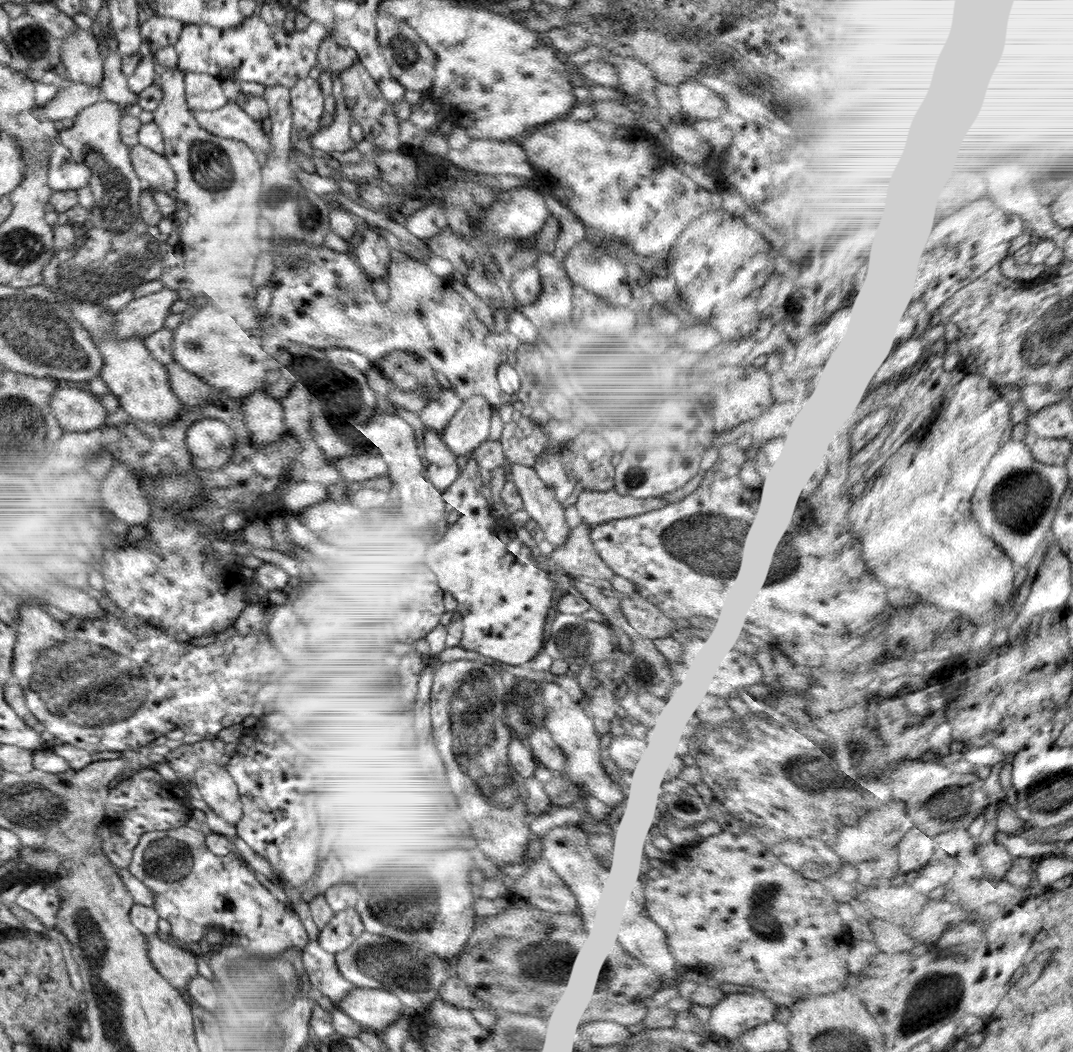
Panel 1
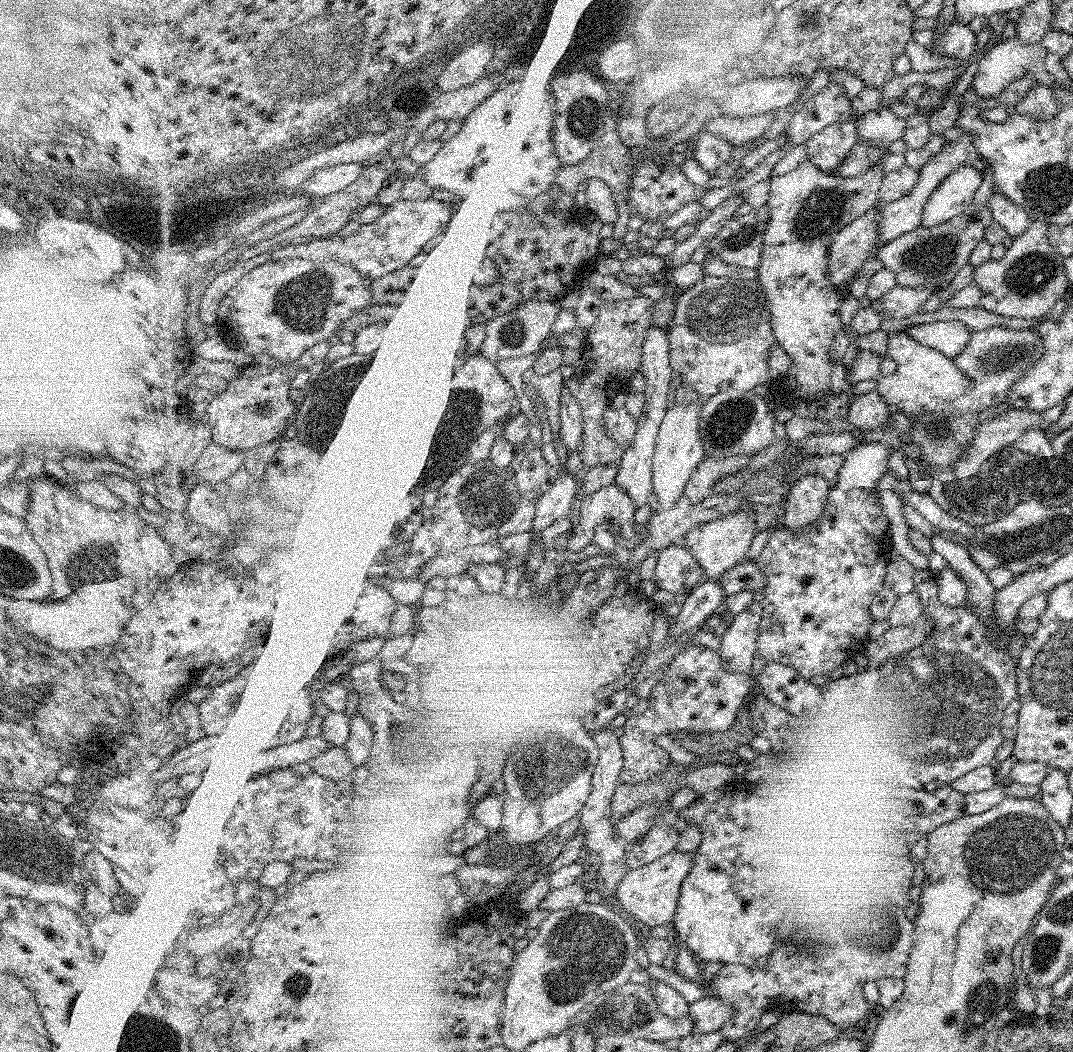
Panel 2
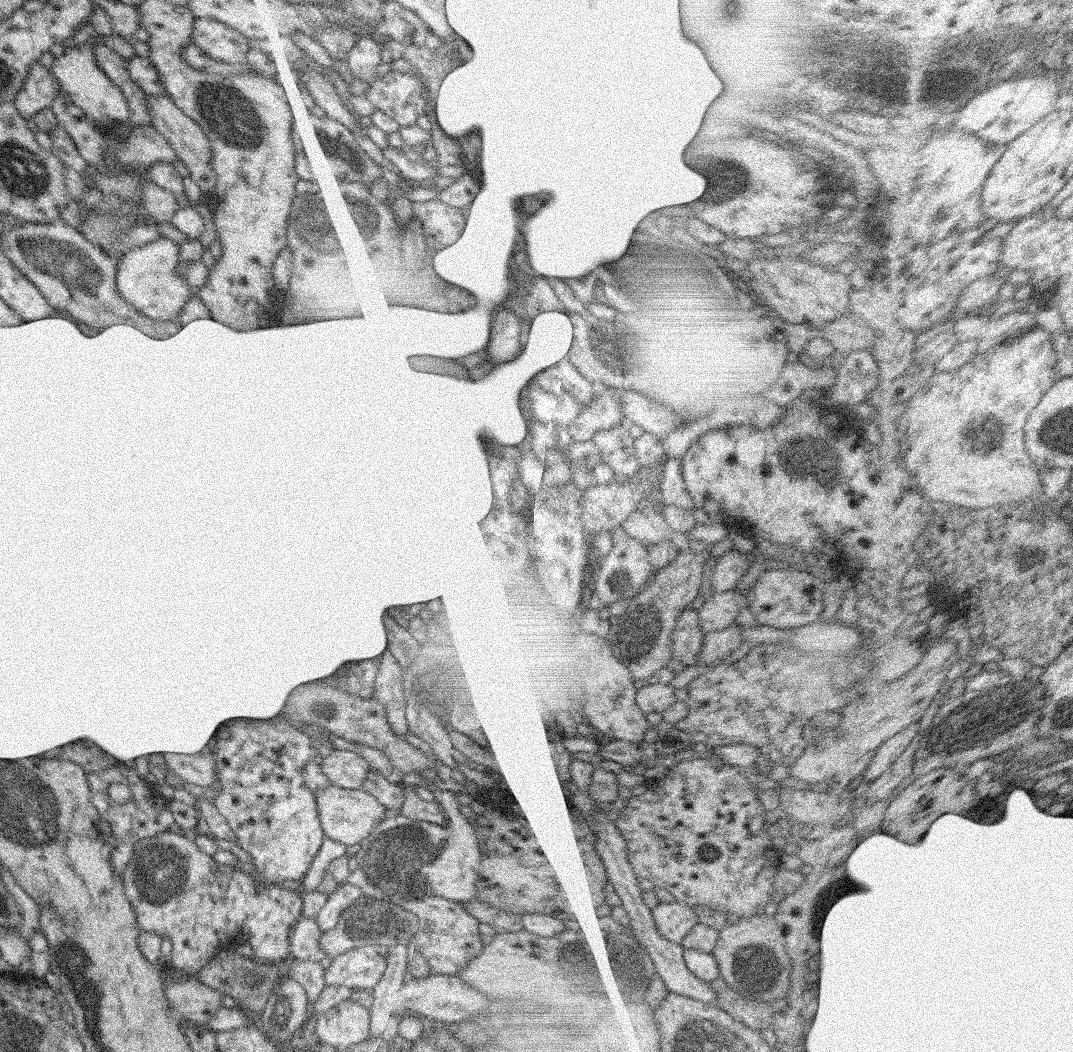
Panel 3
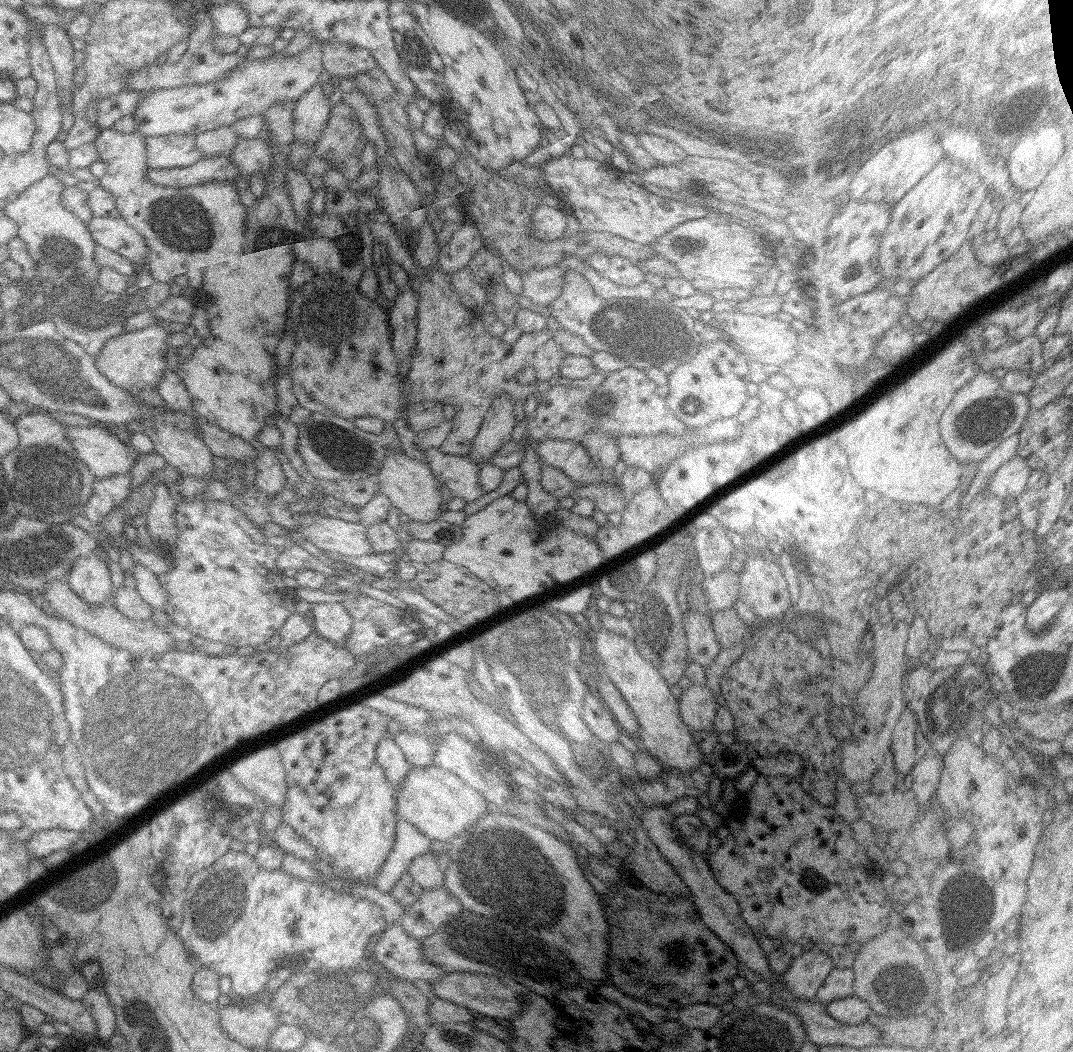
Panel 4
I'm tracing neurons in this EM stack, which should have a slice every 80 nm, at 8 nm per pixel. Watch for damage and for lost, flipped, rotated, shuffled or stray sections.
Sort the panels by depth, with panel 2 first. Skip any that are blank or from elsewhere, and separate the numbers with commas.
2, 3, 4, 1

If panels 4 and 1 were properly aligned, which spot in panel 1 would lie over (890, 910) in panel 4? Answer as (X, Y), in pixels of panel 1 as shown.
(849, 980)

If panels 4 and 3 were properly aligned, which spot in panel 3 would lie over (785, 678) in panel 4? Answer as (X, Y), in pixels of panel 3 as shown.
(779, 684)

